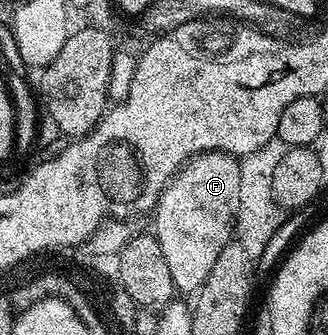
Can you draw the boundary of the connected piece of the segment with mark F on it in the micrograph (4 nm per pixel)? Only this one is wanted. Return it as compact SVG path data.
M200 153L176 172L158 199L154 210L154 218L156 217L154 236L162 249L162 254L166 257L175 288L181 294L199 293L206 275L210 275L210 267L214 267L218 255L222 255L222 247L226 247L226 243L232 240L236 225L239 178L240 163L231 153Z

